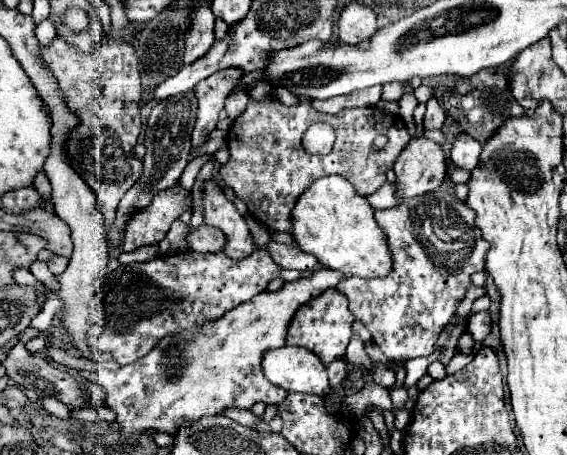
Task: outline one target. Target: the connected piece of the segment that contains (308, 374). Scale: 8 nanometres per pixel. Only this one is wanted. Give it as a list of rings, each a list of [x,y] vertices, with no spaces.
[[[276,347],[264,353],[262,361],[264,377],[286,389],[300,393],[330,393],[330,383],[326,375],[326,367],[320,363],[318,355],[308,351],[306,347]]]

